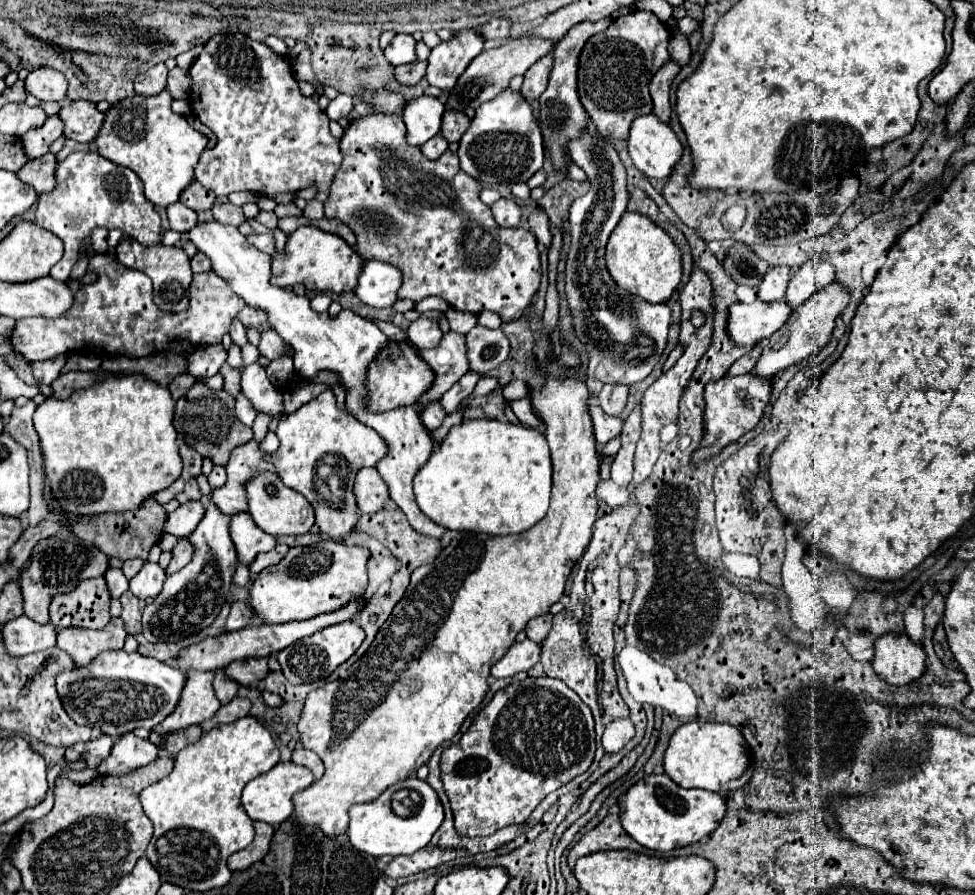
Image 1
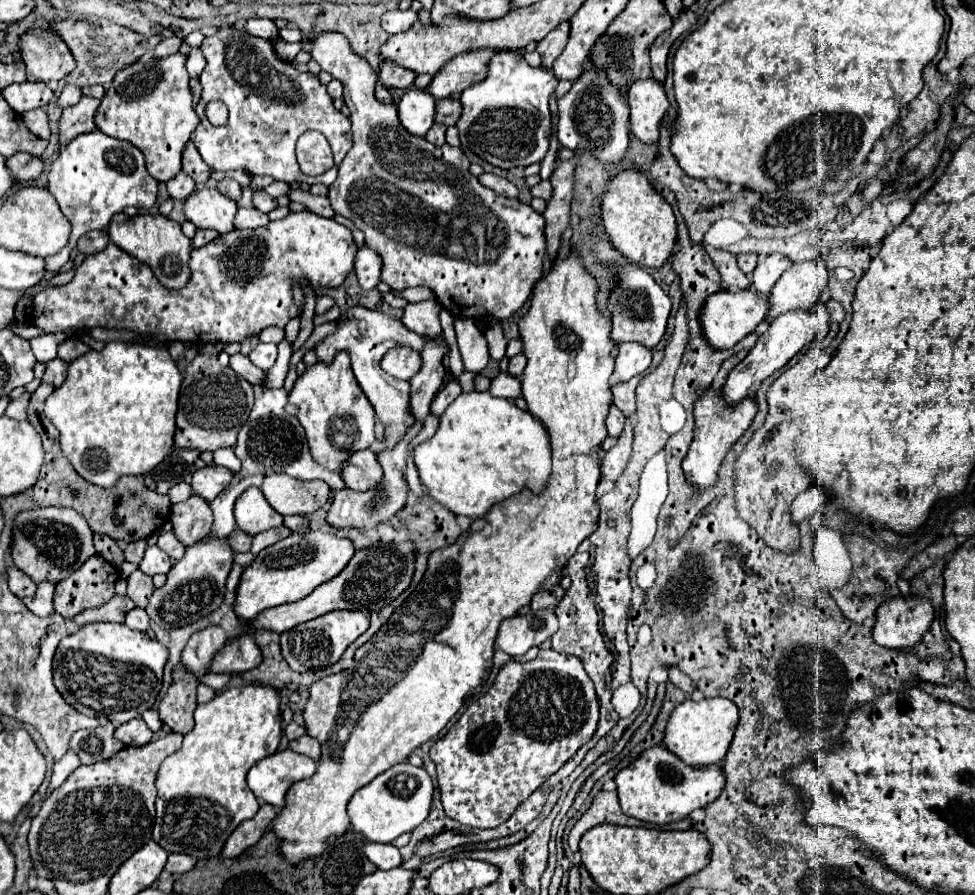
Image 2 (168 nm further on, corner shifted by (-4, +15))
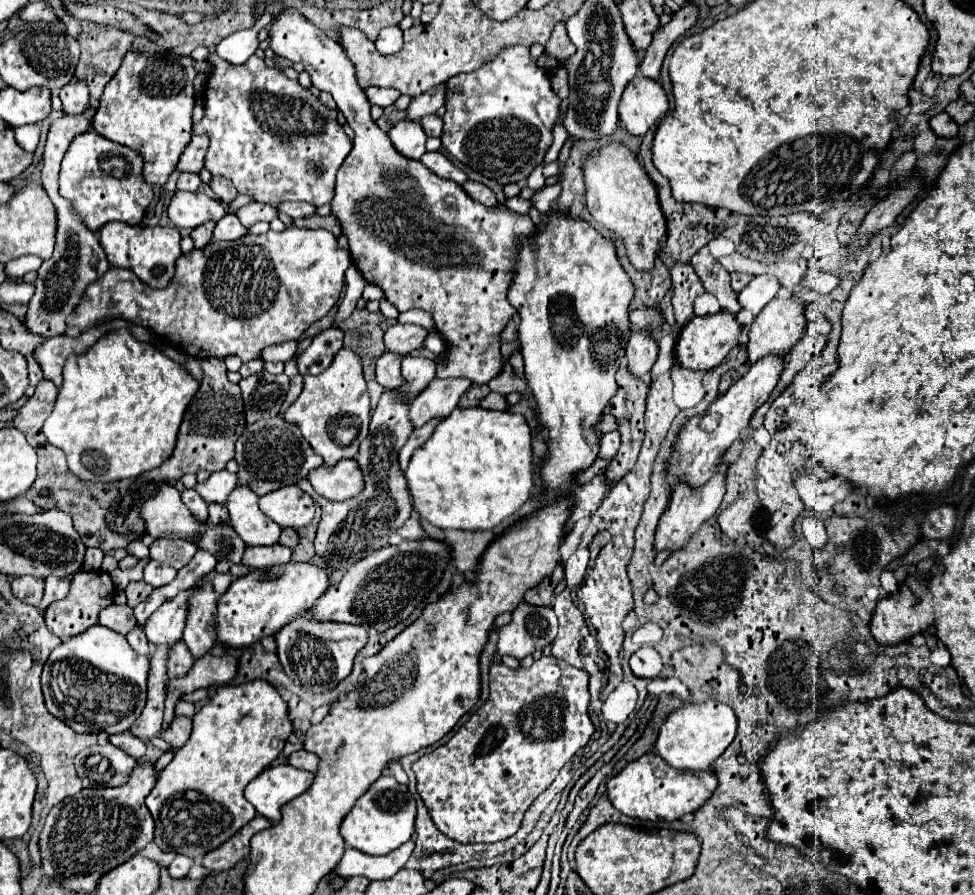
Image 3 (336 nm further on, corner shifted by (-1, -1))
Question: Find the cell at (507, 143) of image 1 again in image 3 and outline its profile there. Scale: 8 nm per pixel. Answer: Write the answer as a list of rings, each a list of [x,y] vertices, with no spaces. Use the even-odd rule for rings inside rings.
[[[524,44],[502,48],[496,58],[482,64],[474,72],[452,76],[446,82],[444,108],[444,130],[440,136],[442,146],[464,166],[470,166],[502,186],[526,180],[528,174],[542,164],[544,154],[552,144],[552,126],[560,118],[560,98],[550,86],[550,76],[536,64],[536,60],[530,56],[530,48]]]

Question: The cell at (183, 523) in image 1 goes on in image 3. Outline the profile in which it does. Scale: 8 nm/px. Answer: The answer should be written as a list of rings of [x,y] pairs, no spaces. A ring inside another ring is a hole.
[[[220,470],[210,474],[210,478],[204,484],[196,484],[198,494],[210,504],[210,502],[226,502],[228,494],[238,486],[238,478],[236,474],[228,472],[228,470]]]

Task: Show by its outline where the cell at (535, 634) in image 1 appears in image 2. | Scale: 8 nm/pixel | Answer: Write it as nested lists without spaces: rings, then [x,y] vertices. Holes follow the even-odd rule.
[[[557,586],[553,592],[537,592],[529,606],[531,606],[533,612],[543,610],[543,608],[555,608],[561,602],[563,594],[565,594],[565,590],[561,586]]]

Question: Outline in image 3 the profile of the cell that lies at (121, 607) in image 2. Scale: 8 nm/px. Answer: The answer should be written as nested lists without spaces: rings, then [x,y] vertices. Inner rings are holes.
[[[110,604],[106,610],[100,612],[100,624],[110,630],[116,630],[120,634],[128,634],[134,628],[136,618],[134,618],[134,612],[130,606]]]

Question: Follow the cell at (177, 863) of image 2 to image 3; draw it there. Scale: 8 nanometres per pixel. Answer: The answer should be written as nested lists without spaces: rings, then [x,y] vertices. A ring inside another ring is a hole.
[[[178,854],[178,856],[174,858],[174,862],[168,866],[170,876],[174,876],[174,878],[184,878],[184,876],[188,874],[192,862],[194,862],[194,860],[192,860],[190,856],[182,856],[182,854]]]

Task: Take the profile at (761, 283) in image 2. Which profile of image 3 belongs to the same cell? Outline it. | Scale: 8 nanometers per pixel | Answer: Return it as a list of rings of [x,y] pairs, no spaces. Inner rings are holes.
[[[754,276],[738,294],[738,302],[742,308],[750,310],[754,316],[776,296],[780,284],[774,276]]]

